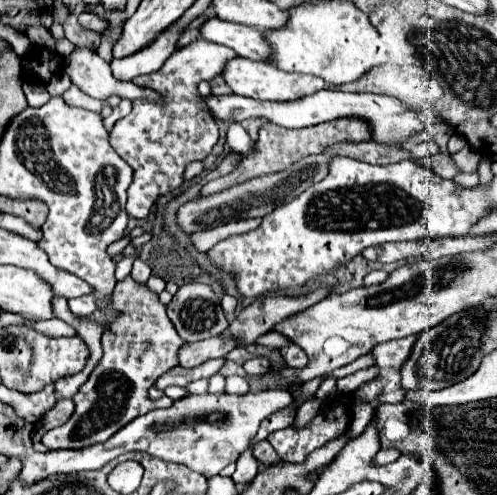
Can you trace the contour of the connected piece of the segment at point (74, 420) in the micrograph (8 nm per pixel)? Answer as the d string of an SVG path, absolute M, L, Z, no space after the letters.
M128 275L124 281L116 283L112 307L120 311L120 317L112 323L108 323L100 311L88 317L104 323L106 327L102 335L104 357L74 395L76 409L68 423L44 433L42 445L50 450L84 449L102 443L138 415L172 405L168 397L152 401L148 395L148 389L154 385L154 381L178 365L178 351L184 345L182 337L178 337L174 325L170 325L170 319L166 317L166 307L158 301L158 293L150 291L144 283L138 283Z

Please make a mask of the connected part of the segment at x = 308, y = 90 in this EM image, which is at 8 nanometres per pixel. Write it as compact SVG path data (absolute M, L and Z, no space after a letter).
M236 57L236 61L230 61L226 65L222 77L226 79L228 87L242 97L250 97L256 101L296 101L306 95L312 95L320 89L326 87L326 83L320 77L310 77L310 75L300 75L300 73L286 73L278 69L276 65L270 65L266 61L250 61L244 57Z

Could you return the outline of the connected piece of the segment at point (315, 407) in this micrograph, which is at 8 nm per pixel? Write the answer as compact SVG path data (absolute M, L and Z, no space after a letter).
M312 399L312 401L306 401L304 405L300 405L294 427L304 427L306 423L310 423L310 419L320 411L320 405L322 405L322 403L320 403L318 399Z

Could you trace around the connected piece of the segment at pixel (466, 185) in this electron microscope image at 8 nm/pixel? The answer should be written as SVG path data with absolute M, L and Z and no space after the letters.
M470 173L470 175L456 175L452 181L454 181L458 187L462 187L462 189L472 189L472 187L476 187L476 185L478 185L478 173Z

